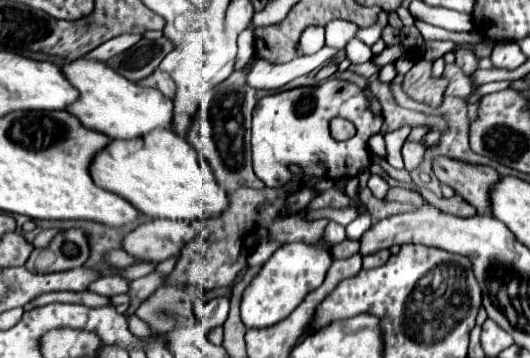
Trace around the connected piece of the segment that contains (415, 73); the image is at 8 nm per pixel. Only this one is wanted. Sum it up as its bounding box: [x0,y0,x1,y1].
[402,60,446,106]

